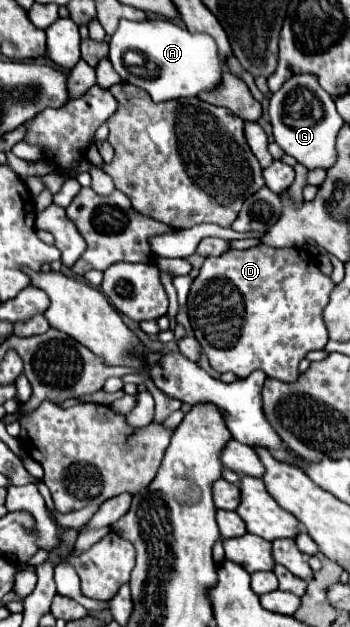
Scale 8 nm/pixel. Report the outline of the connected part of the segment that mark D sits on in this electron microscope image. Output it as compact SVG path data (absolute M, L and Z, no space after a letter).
M261 243L245 251L231 249L231 253L225 253L223 257L207 257L199 277L191 285L187 313L193 335L217 373L231 371L237 379L245 379L261 369L271 379L293 383L299 377L301 359L305 359L309 351L325 349L329 341L323 309L329 303L333 287L333 281L319 271L317 259L305 249L275 249Z

